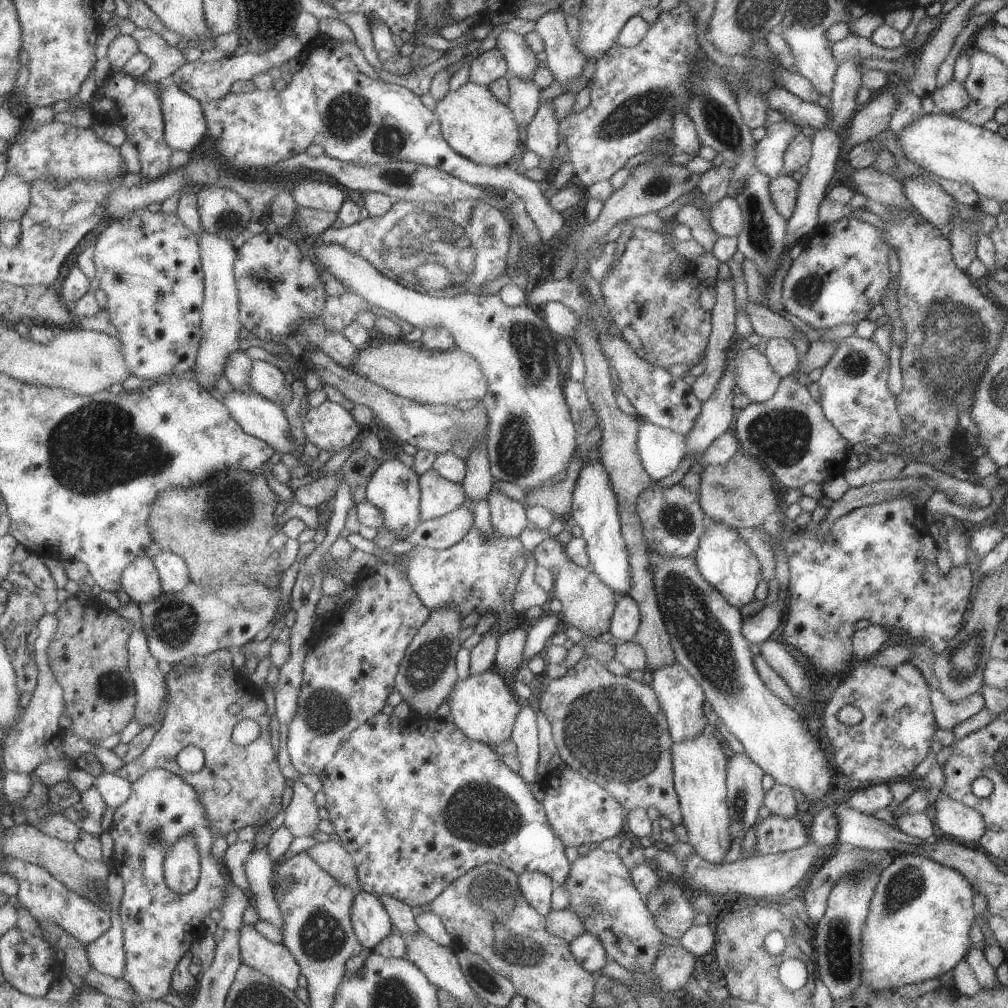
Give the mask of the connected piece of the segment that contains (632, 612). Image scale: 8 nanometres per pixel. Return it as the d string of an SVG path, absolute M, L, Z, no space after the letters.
M628 594L621 595L611 620L610 634L624 642L634 641L642 622L639 603Z

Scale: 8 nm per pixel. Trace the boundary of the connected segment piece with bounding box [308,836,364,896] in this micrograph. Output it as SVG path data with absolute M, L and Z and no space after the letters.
M322 837L319 843L308 851L328 872L332 873L332 876L343 880L343 883L350 888L354 888L356 896L364 892L364 886L358 874L358 866L350 851L338 837Z

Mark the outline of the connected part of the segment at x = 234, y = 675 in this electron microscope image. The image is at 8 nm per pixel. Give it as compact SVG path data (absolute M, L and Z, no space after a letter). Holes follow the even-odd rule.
M232 650L194 656L192 660L175 666L167 674L167 680L170 708L162 730L142 758L126 763L115 773L133 783L152 769L168 769L183 776L199 789L204 804L208 806L208 816L212 816L212 828L217 839L234 830L242 830L244 826L266 826L278 819L280 810L284 808L284 790L293 783L284 776L278 752L276 754L272 744L272 716L263 690L247 673L236 668ZM232 704L239 704L241 713L230 714ZM246 718L257 720L263 726L262 736L250 746L239 745L234 740L236 727ZM192 745L202 748L207 756L206 768L196 773L184 770L178 762L182 750Z

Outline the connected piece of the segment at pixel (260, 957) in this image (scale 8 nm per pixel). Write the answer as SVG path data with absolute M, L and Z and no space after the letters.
M245 924L241 943L244 963L256 970L262 970L264 974L279 980L292 990L297 991L300 988L303 970L285 942L272 942L252 924Z

